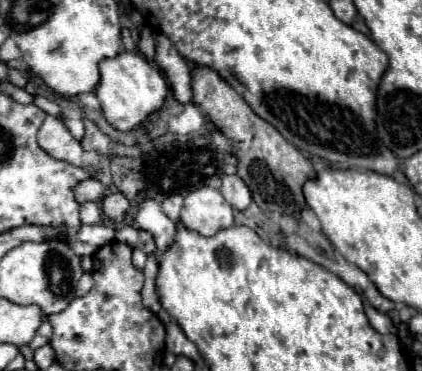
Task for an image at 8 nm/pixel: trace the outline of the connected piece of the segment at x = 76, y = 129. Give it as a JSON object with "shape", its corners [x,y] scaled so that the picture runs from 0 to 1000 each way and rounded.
{"shape":[[[154,305],[145,310],[145,326],[159,337],[159,348],[168,353],[168,364],[173,364],[178,375],[192,375],[192,369],[197,369],[197,326],[168,321],[168,315],[159,315]]]}

